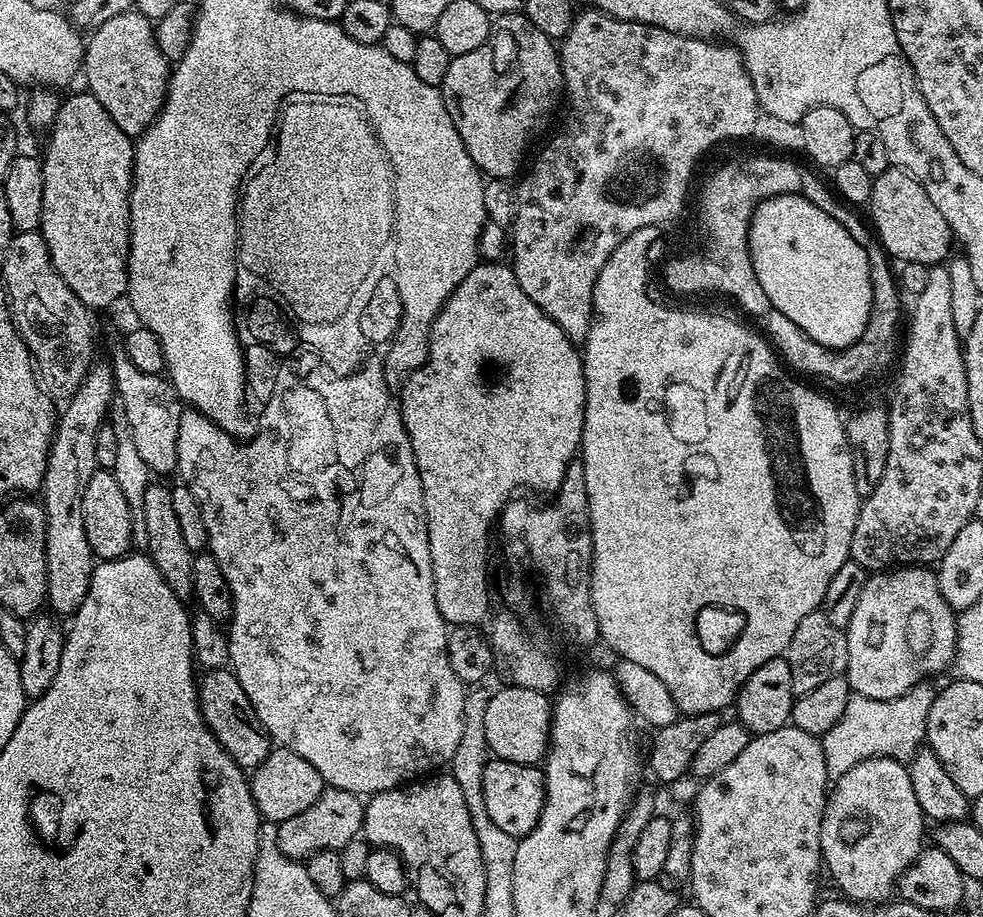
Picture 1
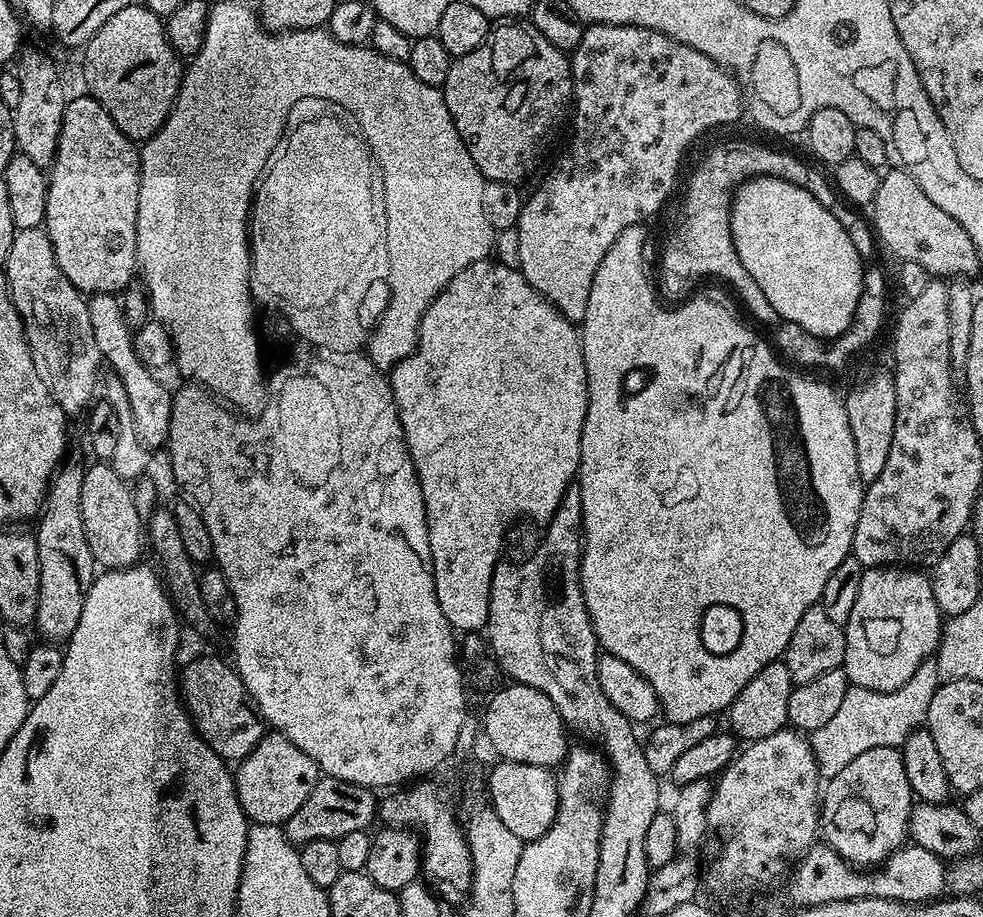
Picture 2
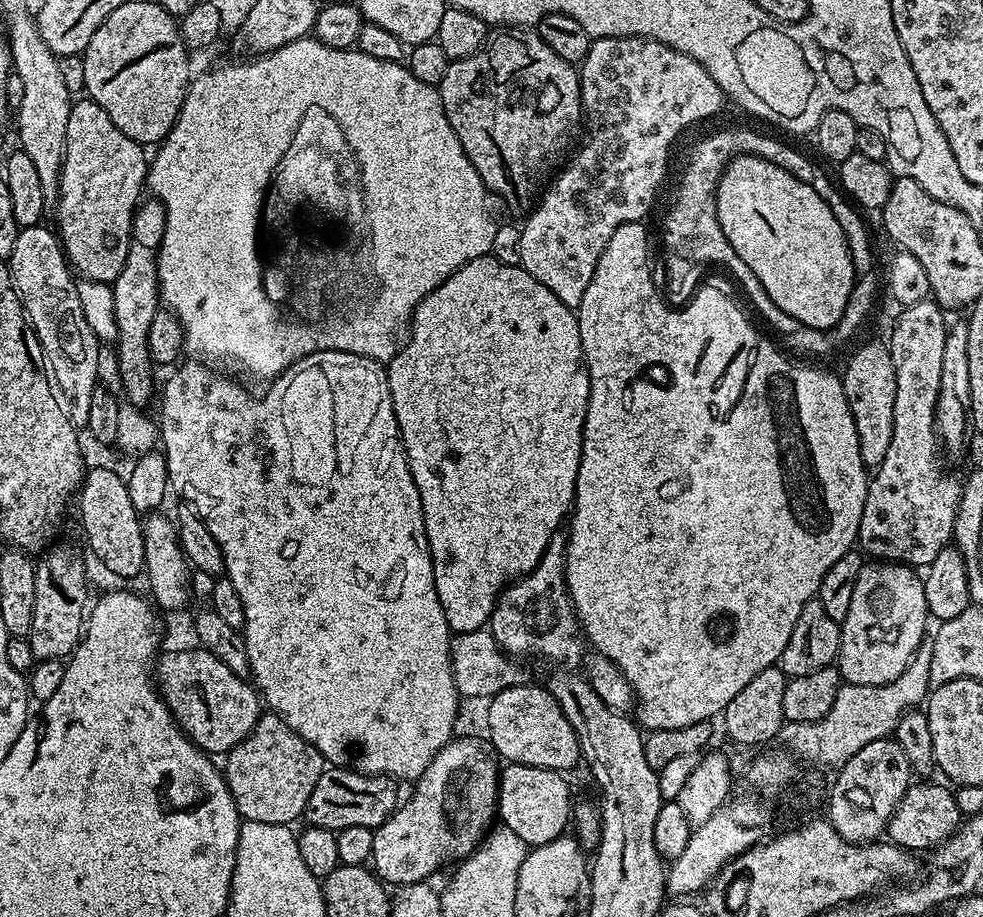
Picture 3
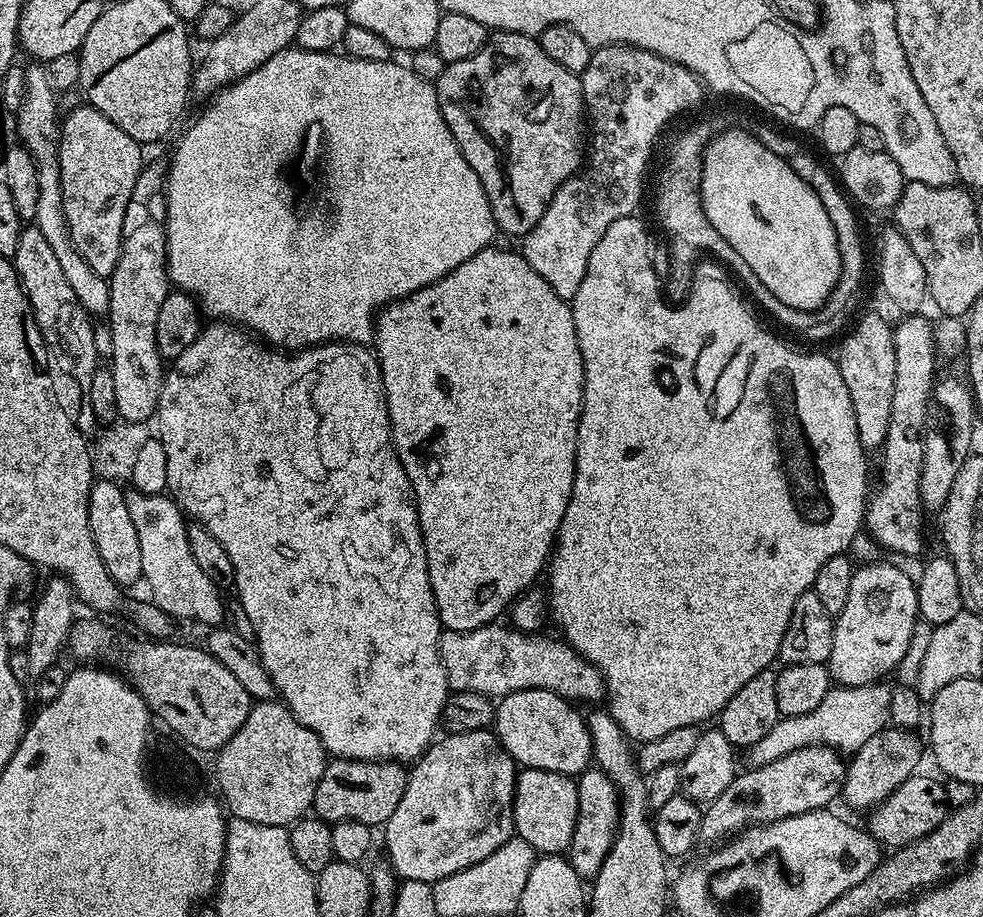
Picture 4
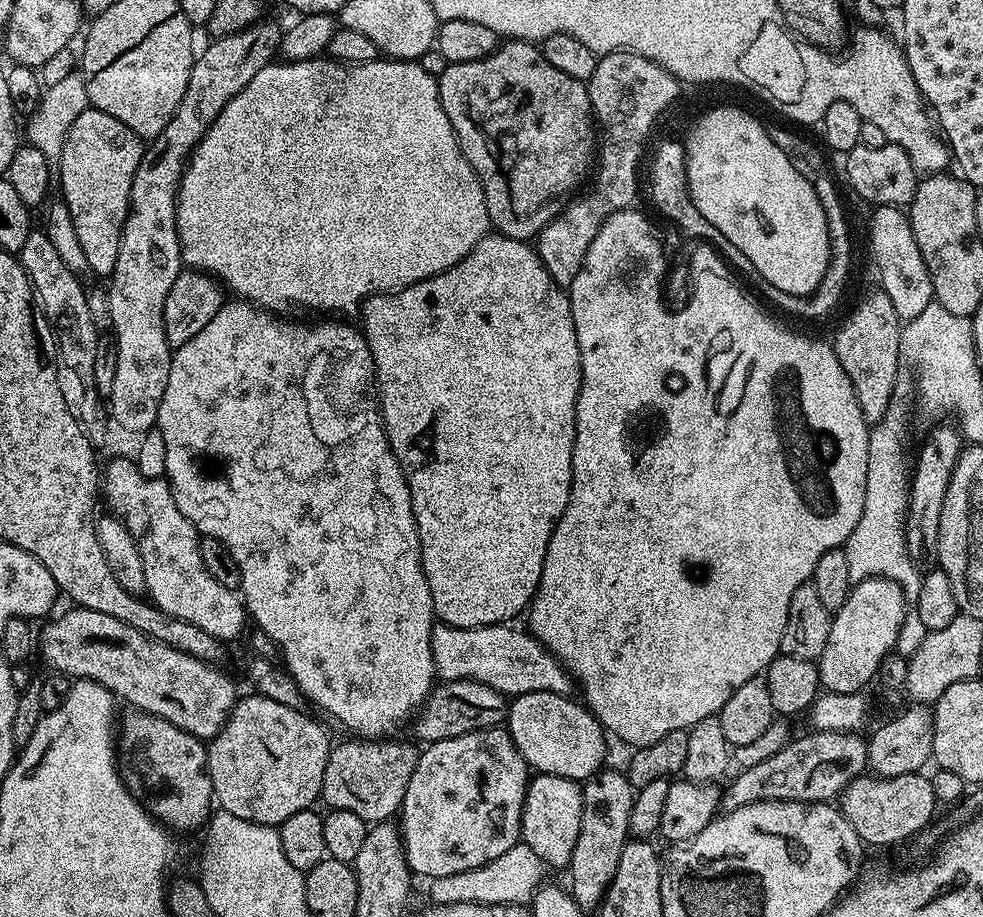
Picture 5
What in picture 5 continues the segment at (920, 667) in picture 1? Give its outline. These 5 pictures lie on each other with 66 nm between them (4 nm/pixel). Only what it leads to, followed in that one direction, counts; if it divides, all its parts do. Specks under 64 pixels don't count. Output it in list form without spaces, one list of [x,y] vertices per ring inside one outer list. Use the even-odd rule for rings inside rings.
[[[881,576],[855,581],[852,593],[846,602],[842,602],[842,610],[832,617],[830,638],[826,638],[826,650],[822,650],[818,661],[821,689],[850,694],[873,683],[877,679],[879,664],[900,643],[905,611],[904,595],[894,581]]]

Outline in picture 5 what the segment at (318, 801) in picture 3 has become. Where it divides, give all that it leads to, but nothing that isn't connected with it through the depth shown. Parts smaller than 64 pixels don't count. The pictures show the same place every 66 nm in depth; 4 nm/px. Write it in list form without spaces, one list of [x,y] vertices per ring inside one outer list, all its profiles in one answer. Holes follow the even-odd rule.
[[[348,738],[345,744],[331,745],[328,753],[328,761],[326,762],[326,774],[322,774],[322,786],[320,787],[320,794],[323,803],[328,803],[329,809],[337,808],[338,810],[350,810],[350,814],[358,814],[358,818],[367,820],[369,822],[388,822],[399,813],[402,802],[404,801],[404,791],[406,786],[410,786],[410,778],[414,774],[416,764],[420,760],[420,752],[418,751],[415,743],[407,744],[406,741],[400,740],[401,738]]]

